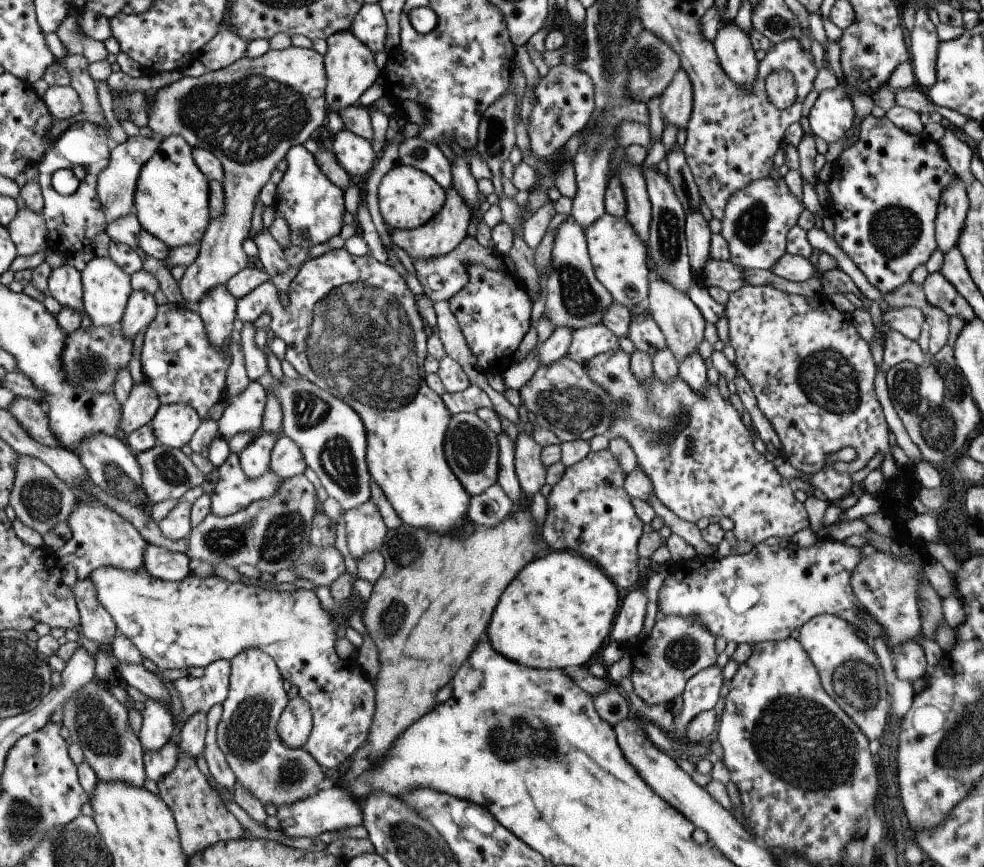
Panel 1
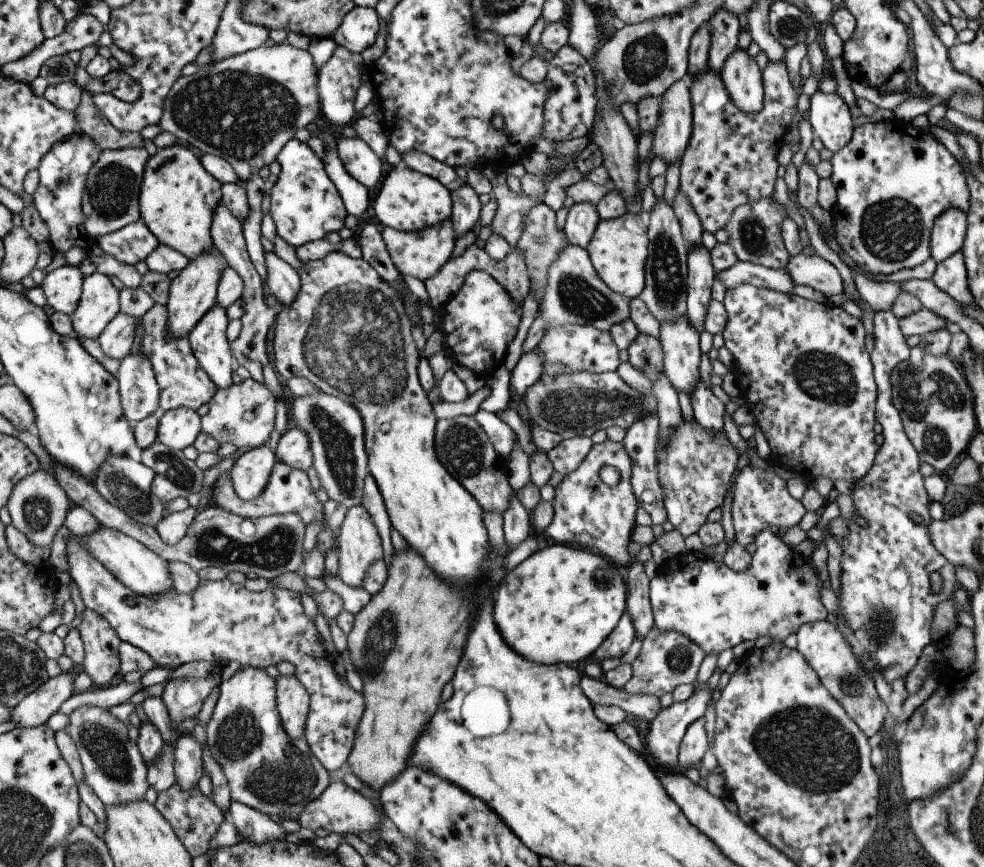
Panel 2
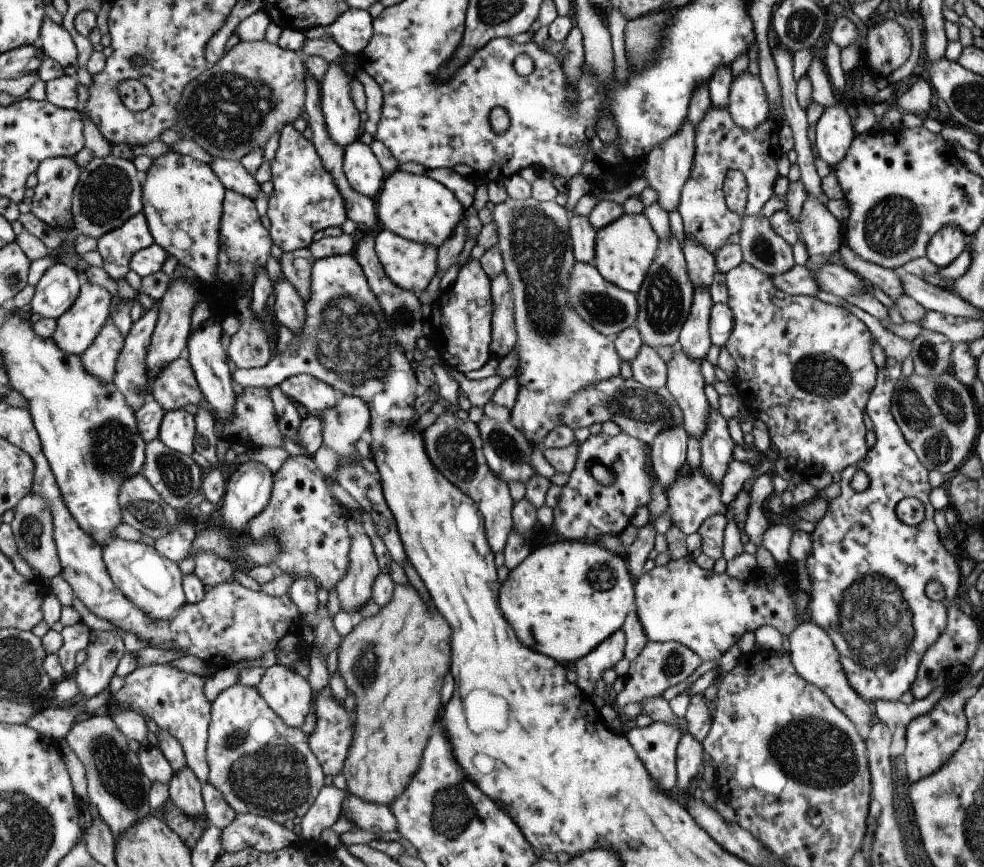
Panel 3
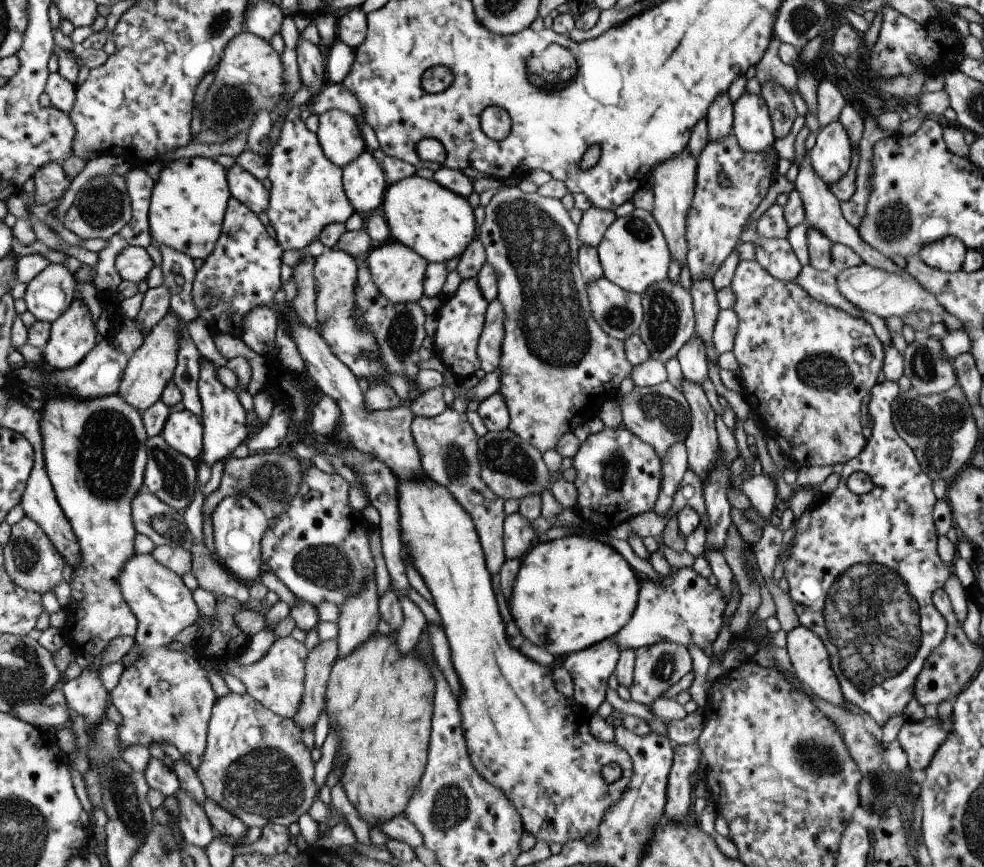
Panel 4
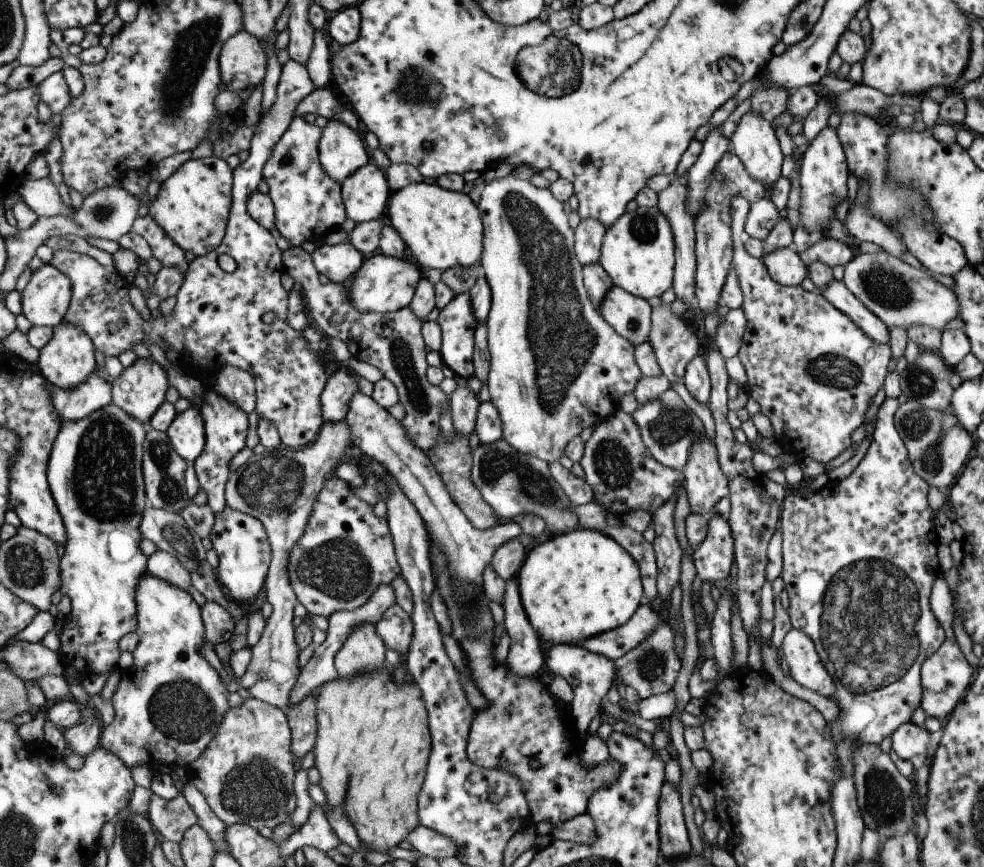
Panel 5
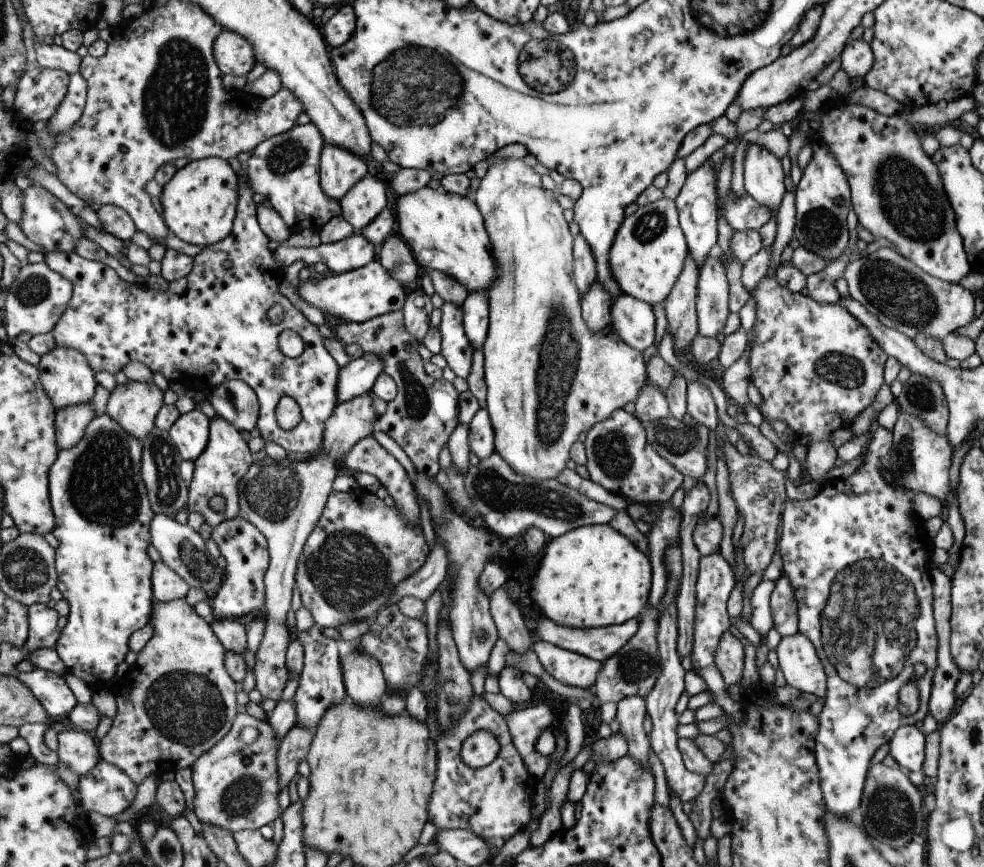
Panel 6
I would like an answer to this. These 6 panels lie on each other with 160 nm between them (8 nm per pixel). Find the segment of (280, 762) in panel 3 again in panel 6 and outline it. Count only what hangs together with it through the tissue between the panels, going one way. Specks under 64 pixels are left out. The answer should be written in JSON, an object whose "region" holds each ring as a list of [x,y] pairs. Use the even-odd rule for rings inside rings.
{"region":[[[239,713],[229,734],[211,750],[199,757],[191,768],[195,790],[193,811],[200,822],[212,824],[236,833],[245,829],[258,829],[280,815],[277,804],[279,792],[279,768],[277,756],[280,740],[274,735],[269,716],[259,720],[247,713]],[[245,726],[258,730],[257,740],[251,745],[241,740]]]}

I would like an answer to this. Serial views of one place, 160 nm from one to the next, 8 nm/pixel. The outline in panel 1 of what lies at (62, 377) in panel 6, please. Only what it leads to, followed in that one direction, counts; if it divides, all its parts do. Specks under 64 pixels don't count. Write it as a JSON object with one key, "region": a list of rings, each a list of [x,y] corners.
{"region":[[[109,256],[94,257],[82,270],[85,312],[90,316],[93,325],[113,326],[121,322],[126,314],[126,306],[130,302],[131,275],[127,274],[117,262]]]}

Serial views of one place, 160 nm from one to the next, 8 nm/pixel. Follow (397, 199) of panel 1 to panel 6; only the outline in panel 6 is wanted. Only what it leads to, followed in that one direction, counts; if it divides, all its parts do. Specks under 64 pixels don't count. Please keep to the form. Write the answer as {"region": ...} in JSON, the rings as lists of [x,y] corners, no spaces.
{"region":[[[425,185],[415,192],[407,192],[406,195],[401,195],[398,198],[394,217],[397,221],[398,234],[401,234],[401,239],[407,244],[415,262],[422,268],[422,271],[443,272],[462,284],[467,293],[483,291],[486,294],[490,284],[494,283],[496,266],[481,213],[472,200],[447,191],[436,192]]]}

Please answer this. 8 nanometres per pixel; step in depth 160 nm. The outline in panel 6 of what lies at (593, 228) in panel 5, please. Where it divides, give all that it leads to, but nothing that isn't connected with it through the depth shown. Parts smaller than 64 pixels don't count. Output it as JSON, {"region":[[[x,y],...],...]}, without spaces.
{"region":[[[577,233],[572,237],[573,280],[580,298],[587,287],[596,280],[596,263],[587,242]]]}

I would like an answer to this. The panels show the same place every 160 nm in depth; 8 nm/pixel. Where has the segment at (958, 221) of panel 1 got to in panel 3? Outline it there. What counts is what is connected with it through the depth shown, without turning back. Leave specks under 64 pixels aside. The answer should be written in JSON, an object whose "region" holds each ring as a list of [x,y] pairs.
{"region":[[[945,225],[935,231],[928,240],[926,257],[937,267],[947,266],[953,262],[965,248],[964,232],[956,226]]]}

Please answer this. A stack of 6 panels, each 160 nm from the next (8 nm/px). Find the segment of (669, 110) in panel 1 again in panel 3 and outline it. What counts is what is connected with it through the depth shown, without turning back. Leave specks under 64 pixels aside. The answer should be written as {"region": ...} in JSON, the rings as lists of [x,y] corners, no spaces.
{"region":[[[685,119],[681,126],[668,136],[662,143],[656,144],[648,152],[645,162],[643,177],[649,187],[657,193],[656,202],[665,210],[671,212],[676,210],[681,187],[686,183],[687,175],[691,168],[691,161],[694,155],[694,126],[689,119]]]}

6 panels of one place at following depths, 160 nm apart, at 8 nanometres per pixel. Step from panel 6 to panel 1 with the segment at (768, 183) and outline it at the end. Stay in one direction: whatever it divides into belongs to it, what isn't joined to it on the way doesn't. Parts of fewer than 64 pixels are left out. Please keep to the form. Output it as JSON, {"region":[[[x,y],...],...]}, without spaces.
{"region":[[[729,22],[716,30],[712,45],[723,72],[736,85],[748,89],[756,77],[758,63],[749,44],[749,34]]]}

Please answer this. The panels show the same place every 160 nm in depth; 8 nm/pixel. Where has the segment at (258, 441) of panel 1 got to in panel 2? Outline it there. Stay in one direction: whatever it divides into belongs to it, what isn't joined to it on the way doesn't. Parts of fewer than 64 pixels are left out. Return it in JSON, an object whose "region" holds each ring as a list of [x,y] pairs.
{"region":[[[262,444],[246,450],[230,470],[235,490],[243,500],[254,499],[268,483],[276,456],[269,445]]]}

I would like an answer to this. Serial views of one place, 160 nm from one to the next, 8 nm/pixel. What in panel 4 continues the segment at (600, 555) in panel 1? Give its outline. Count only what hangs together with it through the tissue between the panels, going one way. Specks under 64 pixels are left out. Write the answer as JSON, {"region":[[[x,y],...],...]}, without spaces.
{"region":[[[622,424],[616,428],[603,427],[595,434],[589,433],[579,443],[571,462],[576,474],[572,483],[576,490],[576,510],[581,522],[608,531],[635,515],[652,512],[661,480],[660,458],[651,446],[632,435]]]}

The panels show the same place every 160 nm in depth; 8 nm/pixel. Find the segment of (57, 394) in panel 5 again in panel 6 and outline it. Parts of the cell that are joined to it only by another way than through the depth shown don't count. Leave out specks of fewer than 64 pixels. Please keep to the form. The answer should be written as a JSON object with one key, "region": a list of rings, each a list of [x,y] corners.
{"region":[[[92,401],[57,410],[56,432],[59,450],[75,446],[85,436],[89,423],[97,415]]]}

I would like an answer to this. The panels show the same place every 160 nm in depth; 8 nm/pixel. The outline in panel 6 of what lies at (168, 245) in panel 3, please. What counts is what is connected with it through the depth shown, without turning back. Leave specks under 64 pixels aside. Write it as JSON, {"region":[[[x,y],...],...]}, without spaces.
{"region":[[[207,157],[189,161],[163,186],[160,200],[163,218],[171,232],[197,246],[223,242],[234,230],[240,197],[240,176],[228,160]]]}

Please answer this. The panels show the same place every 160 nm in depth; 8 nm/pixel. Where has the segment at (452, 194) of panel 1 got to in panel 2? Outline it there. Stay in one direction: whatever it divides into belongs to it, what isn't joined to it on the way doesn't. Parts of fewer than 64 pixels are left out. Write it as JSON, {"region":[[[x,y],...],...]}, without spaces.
{"region":[[[449,219],[443,220],[435,226],[419,229],[413,232],[403,232],[391,227],[380,227],[380,235],[389,253],[391,262],[395,265],[401,276],[409,274],[413,278],[425,280],[431,278],[436,270],[450,257],[453,244],[456,240],[452,222]]]}

